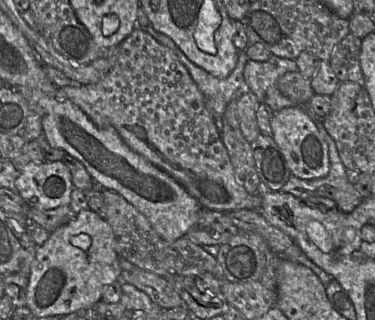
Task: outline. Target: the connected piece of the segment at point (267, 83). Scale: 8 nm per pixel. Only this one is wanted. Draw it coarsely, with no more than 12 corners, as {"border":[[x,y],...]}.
{"border":[[272,54],[247,61],[245,89],[273,112],[297,105],[278,80],[298,71],[295,60]]}

